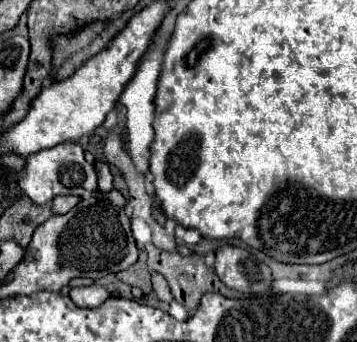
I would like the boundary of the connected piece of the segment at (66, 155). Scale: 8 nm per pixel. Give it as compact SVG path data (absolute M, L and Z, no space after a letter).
M60 143L44 153L36 153L26 159L26 175L18 179L20 189L34 201L34 203L48 203L58 195L78 195L90 197L96 185L94 165L84 159L84 149L78 143Z

